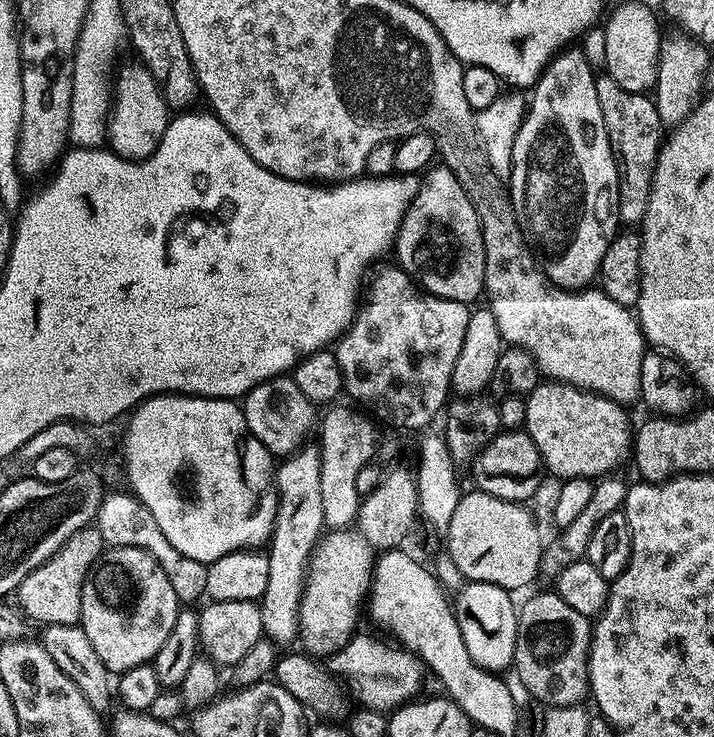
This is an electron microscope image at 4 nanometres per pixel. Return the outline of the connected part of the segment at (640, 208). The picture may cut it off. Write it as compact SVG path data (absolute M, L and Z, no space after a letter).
M607 74L597 75L596 89L598 90L598 106L602 110L602 122L606 122L606 134L610 138L610 146L616 159L616 168L620 171L620 177L618 178L618 214L620 215L620 222L624 226L636 226L643 221L648 209L650 186L654 178L656 159L660 153L662 133L665 131L666 126L660 120L660 115L656 109L656 101L651 95L622 90L622 86L618 86L618 82L614 82L614 78L610 78Z

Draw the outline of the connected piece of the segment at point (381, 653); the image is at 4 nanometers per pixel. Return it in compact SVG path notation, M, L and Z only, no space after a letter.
M353 635L347 646L332 653L331 671L343 677L347 689L353 692L351 695L353 697L356 695L360 699L359 703L365 708L391 714L405 704L413 703L421 695L420 687L423 686L424 674L426 675L426 668L421 659L407 648L397 646L395 643L387 644L376 636L360 635Z

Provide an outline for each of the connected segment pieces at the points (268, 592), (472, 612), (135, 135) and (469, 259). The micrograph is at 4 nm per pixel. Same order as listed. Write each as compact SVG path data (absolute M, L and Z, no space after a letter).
M301 447L283 459L282 466L279 465L274 474L278 510L272 539L266 548L270 574L258 607L262 618L262 633L277 646L297 639L303 579L312 549L326 528L322 510L320 454L315 447L308 447Z
M477 580L465 583L465 588L454 596L454 609L466 651L480 668L504 674L513 667L516 645L517 601L512 601L509 589L499 588Z
M143 66L135 67L126 69L120 81L115 81L114 103L110 109L106 140L116 155L124 160L138 161L154 154L162 134L166 134L170 109L156 77Z
M436 167L423 173L420 189L402 218L394 245L395 263L431 296L472 306L485 295L486 250L480 219L451 167Z

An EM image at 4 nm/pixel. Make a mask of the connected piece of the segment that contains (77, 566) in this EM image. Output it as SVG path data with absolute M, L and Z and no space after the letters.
M94 526L78 530L78 534L71 536L38 570L26 574L26 578L16 589L15 599L20 599L18 608L29 621L37 620L40 626L49 624L79 624L82 610L82 586L86 578L96 566L105 550L102 534Z

